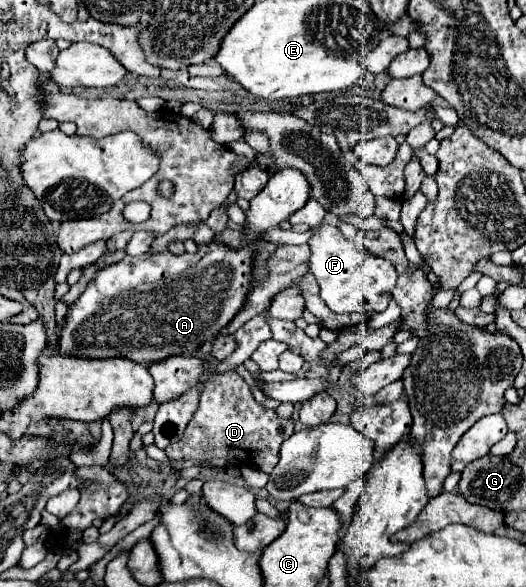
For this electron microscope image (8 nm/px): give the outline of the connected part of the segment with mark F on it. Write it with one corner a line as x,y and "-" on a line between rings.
328,219
318,225
318,231
308,245
312,249
310,271
318,279
320,297
334,313
382,313
388,307
396,285
396,269
388,259
376,257
362,245
346,241
338,227

